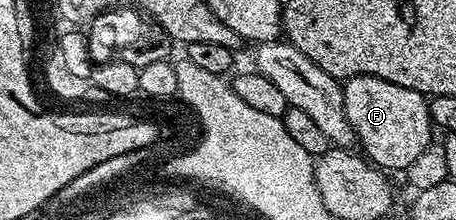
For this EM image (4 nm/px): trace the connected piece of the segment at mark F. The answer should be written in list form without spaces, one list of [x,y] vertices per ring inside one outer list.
[[[375,76],[350,77],[342,84],[342,93],[348,122],[352,122],[352,130],[358,135],[358,144],[369,163],[383,170],[404,170],[430,147],[430,105],[423,93],[408,90],[408,86],[396,86],[396,82],[384,82],[384,78]]]

